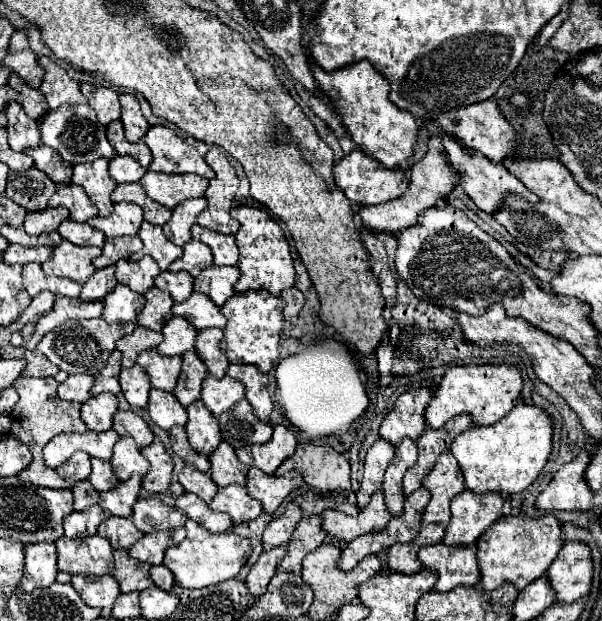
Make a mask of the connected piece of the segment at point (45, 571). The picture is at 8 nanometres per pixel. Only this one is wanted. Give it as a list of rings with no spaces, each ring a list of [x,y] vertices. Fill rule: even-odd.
[[[28,544],[26,552],[26,572],[22,578],[22,590],[32,592],[36,588],[46,588],[56,580],[56,546],[54,544]]]

